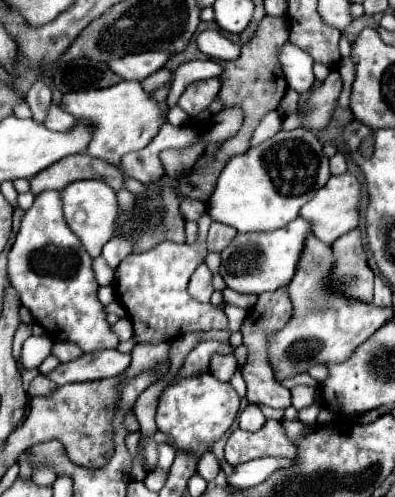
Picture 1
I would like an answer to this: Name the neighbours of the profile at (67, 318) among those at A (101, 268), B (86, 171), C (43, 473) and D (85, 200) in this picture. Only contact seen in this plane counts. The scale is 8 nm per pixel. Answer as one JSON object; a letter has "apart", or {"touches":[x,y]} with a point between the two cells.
{"A":{"touches":[94,274]},"B":{"touches":[47,190]},"C":"apart","D":{"touches":[70,227]}}

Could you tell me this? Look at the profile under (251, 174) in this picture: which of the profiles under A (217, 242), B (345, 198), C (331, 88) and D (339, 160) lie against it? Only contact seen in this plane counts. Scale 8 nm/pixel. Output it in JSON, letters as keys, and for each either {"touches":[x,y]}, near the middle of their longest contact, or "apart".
{"A":{"touches":[226,224]},"B":{"touches":[314,195]},"C":{"touches":[297,128]},"D":{"touches":[329,166]}}

